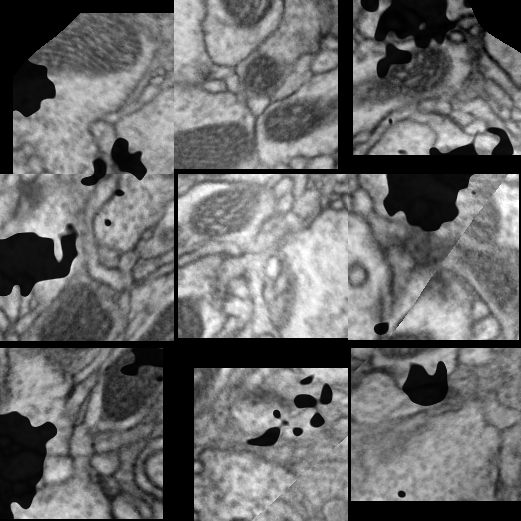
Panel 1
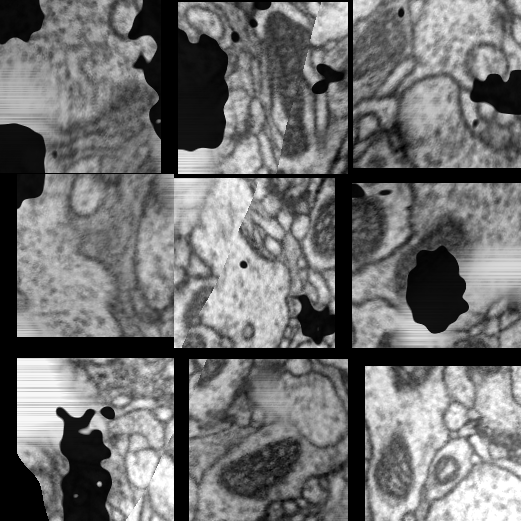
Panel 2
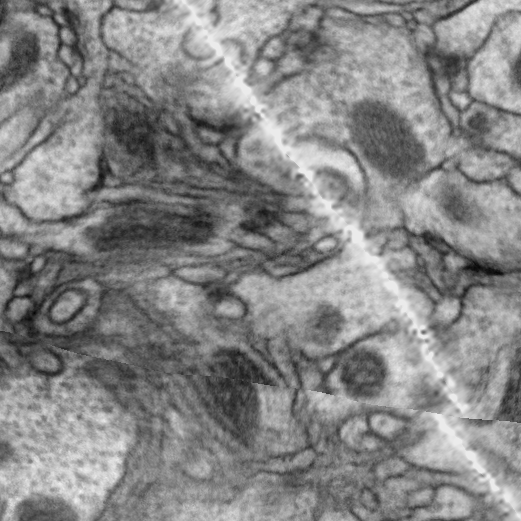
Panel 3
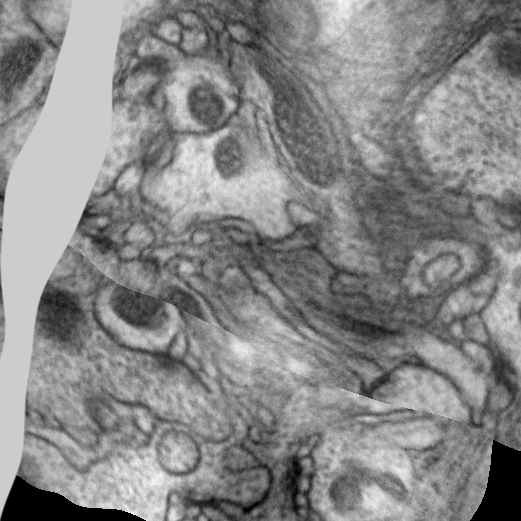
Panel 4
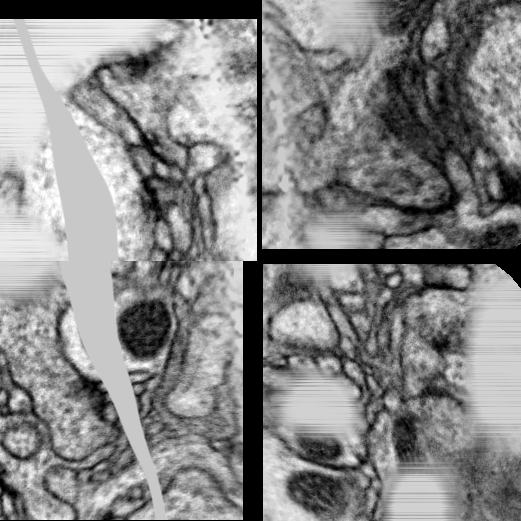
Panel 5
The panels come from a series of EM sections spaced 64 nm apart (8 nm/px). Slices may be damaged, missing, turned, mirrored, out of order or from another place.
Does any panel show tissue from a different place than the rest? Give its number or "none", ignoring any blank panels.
none

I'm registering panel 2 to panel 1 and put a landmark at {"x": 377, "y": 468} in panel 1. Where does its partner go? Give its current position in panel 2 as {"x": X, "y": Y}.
{"x": 84, "y": 228}

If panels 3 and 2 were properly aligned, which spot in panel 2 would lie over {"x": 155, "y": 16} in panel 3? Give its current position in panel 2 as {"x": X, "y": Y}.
{"x": 494, "y": 4}

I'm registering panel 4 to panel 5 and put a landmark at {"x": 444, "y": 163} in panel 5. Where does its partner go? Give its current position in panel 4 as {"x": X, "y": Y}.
{"x": 458, "y": 231}

